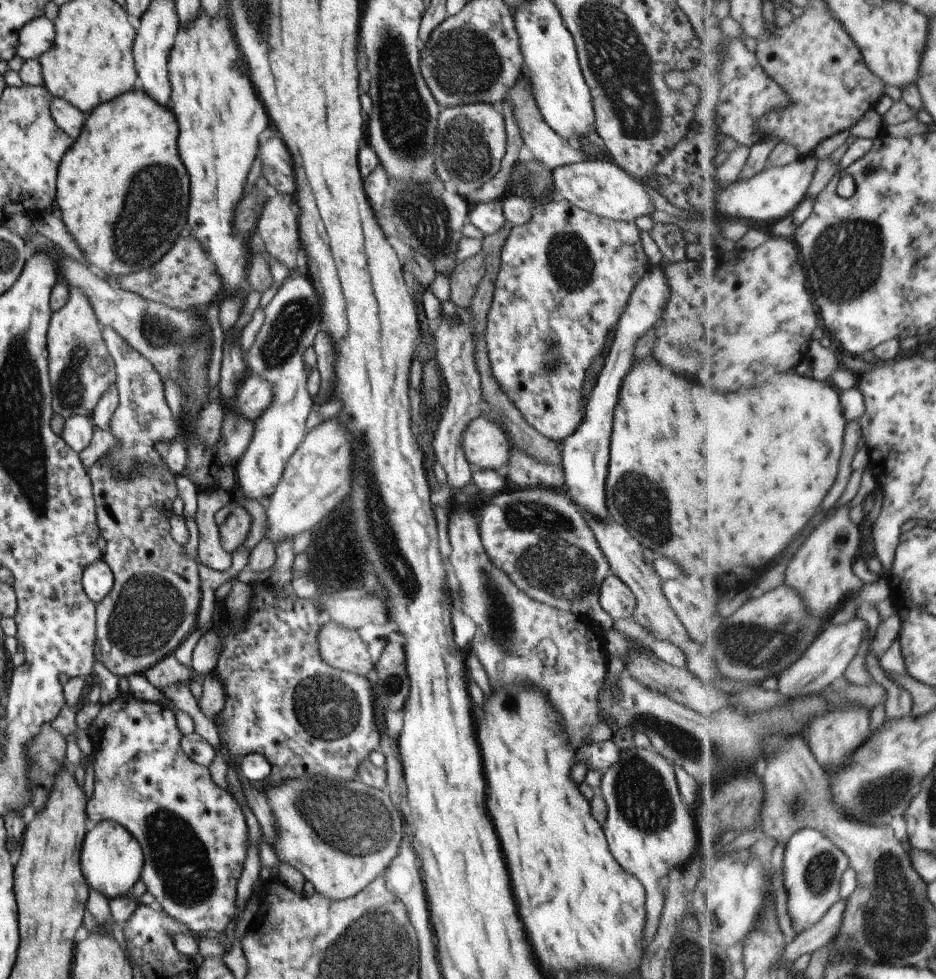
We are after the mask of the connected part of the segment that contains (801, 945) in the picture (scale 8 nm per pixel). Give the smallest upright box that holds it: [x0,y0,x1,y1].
[784,899,848,963]

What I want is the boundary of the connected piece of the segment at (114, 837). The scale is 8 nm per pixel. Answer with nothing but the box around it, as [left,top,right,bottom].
[82,821,144,901]

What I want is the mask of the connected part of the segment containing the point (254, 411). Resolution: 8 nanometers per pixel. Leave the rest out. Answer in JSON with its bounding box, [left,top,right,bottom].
[234,373,274,422]

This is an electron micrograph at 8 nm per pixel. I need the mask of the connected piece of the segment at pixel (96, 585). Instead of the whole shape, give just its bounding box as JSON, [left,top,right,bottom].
[82,558,113,604]

